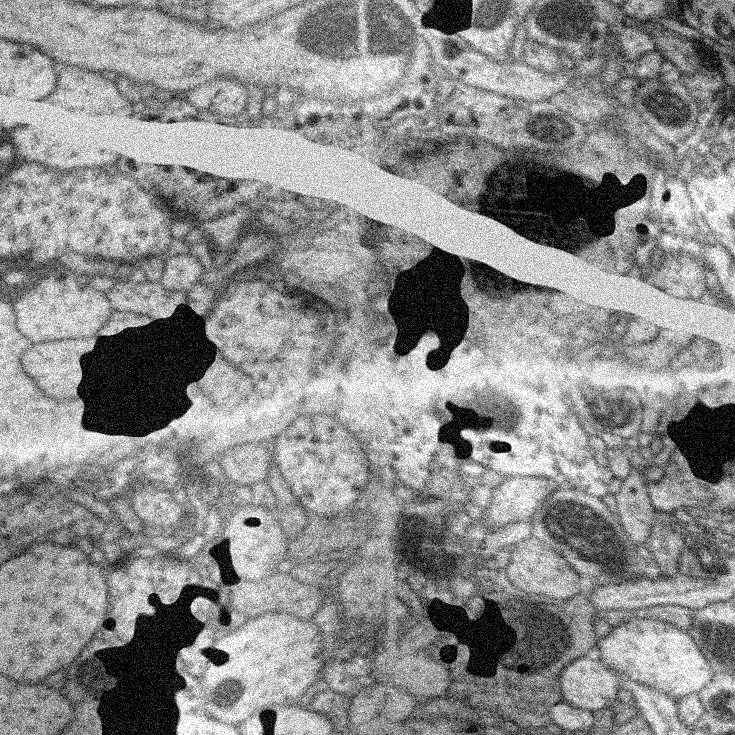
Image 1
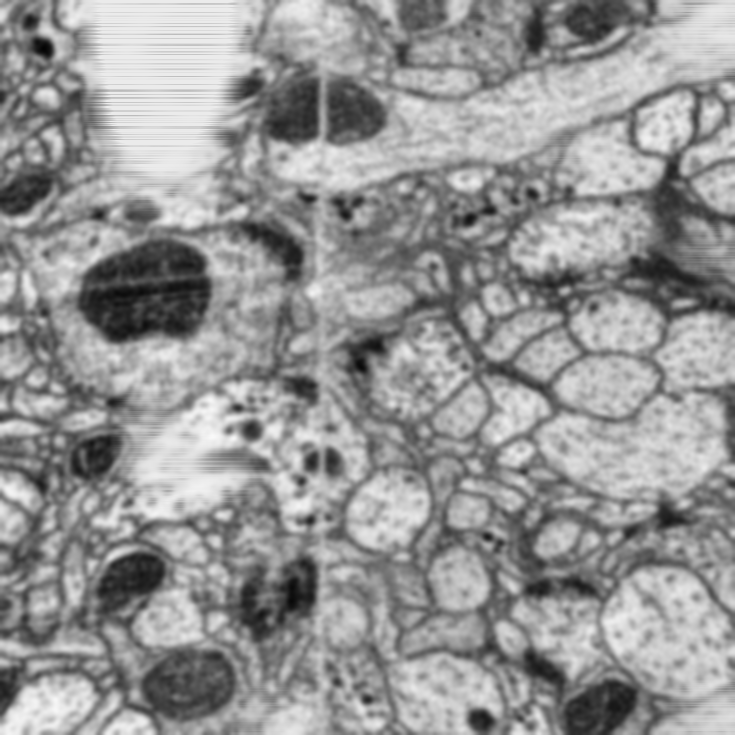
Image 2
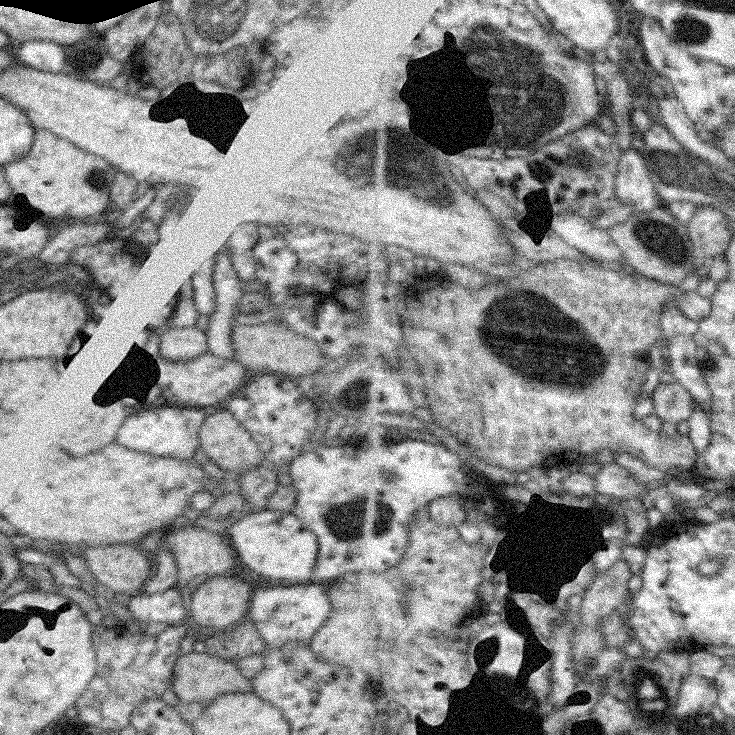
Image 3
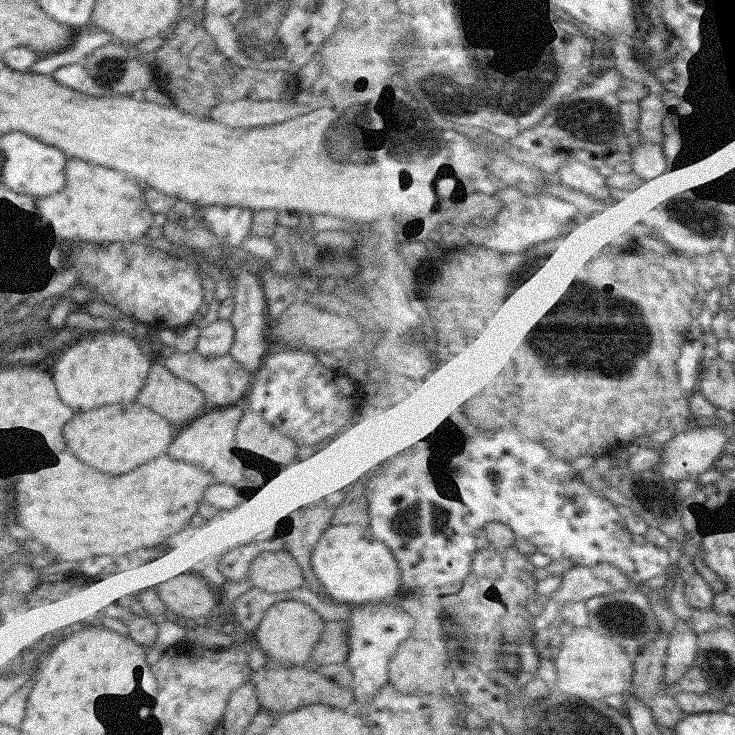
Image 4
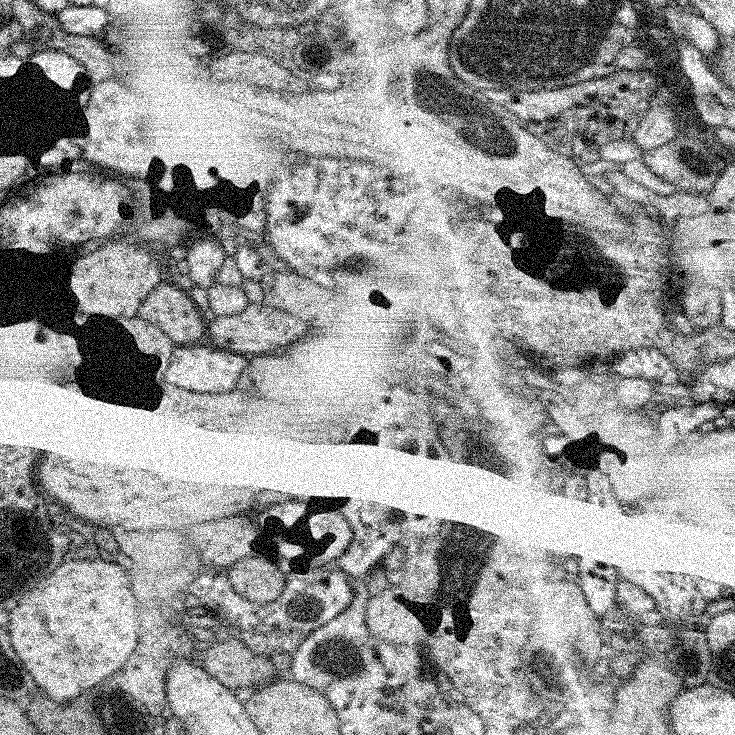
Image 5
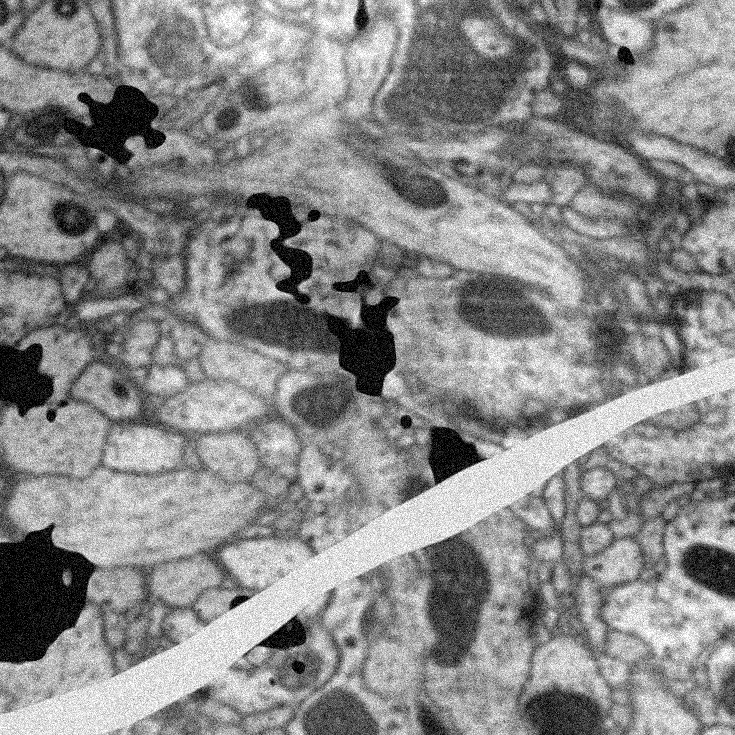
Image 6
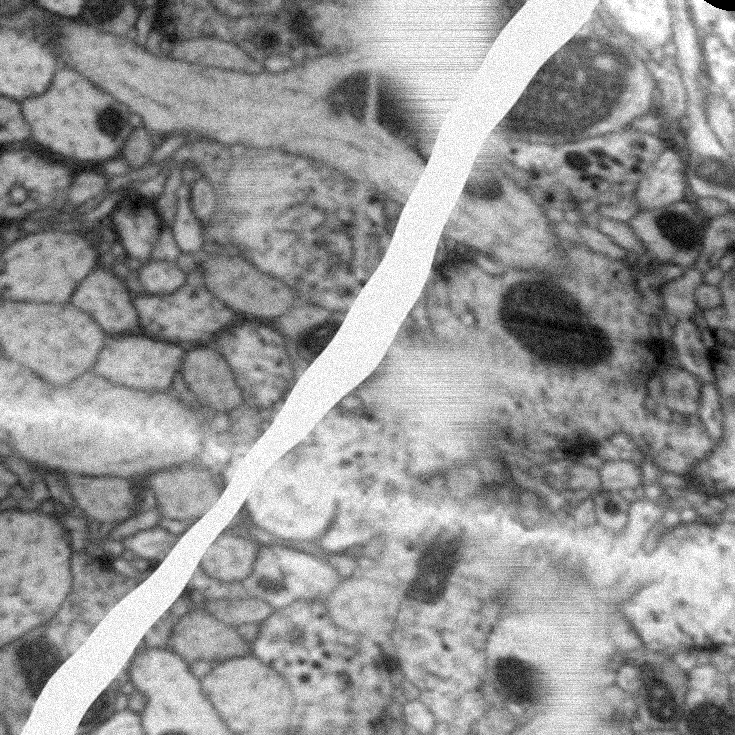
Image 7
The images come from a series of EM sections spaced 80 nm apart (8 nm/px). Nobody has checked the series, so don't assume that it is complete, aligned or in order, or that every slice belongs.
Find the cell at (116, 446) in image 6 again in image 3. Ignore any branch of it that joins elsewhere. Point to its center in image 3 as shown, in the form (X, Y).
(170, 431)

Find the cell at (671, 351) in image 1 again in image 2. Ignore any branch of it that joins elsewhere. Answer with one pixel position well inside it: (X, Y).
(37, 406)

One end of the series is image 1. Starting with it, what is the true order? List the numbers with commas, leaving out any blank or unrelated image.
1, 2, 4, 3, 7, 5, 6

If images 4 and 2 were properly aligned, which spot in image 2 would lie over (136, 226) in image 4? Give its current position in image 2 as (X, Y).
(572, 184)

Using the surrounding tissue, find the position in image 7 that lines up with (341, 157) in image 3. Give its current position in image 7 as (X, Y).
(327, 93)

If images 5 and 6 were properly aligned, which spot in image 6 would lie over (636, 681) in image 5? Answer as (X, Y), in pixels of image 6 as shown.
(643, 730)

